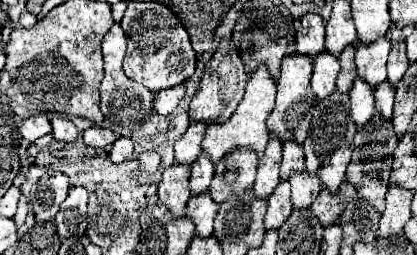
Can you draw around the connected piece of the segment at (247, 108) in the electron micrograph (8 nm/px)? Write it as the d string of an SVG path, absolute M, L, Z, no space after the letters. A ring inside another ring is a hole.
M259 65L247 81L247 89L245 95L241 99L241 103L237 105L235 113L225 121L225 123L209 123L207 131L203 135L203 151L211 155L213 163L217 165L223 155L235 147L253 147L257 151L257 155L261 157L265 151L265 145L269 141L269 131L267 131L267 117L273 111L273 101L275 101L275 93L277 93L277 83L271 77L271 73L267 71L267 65Z

